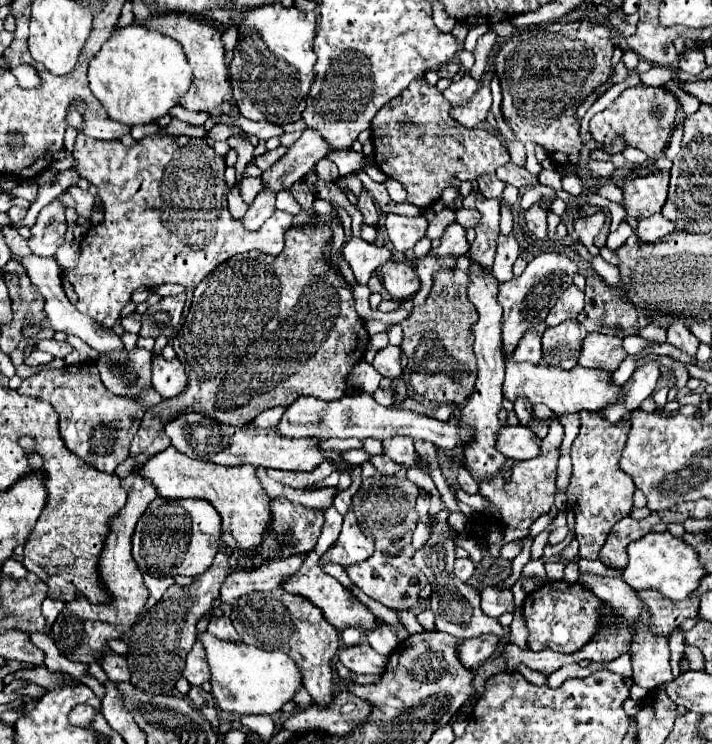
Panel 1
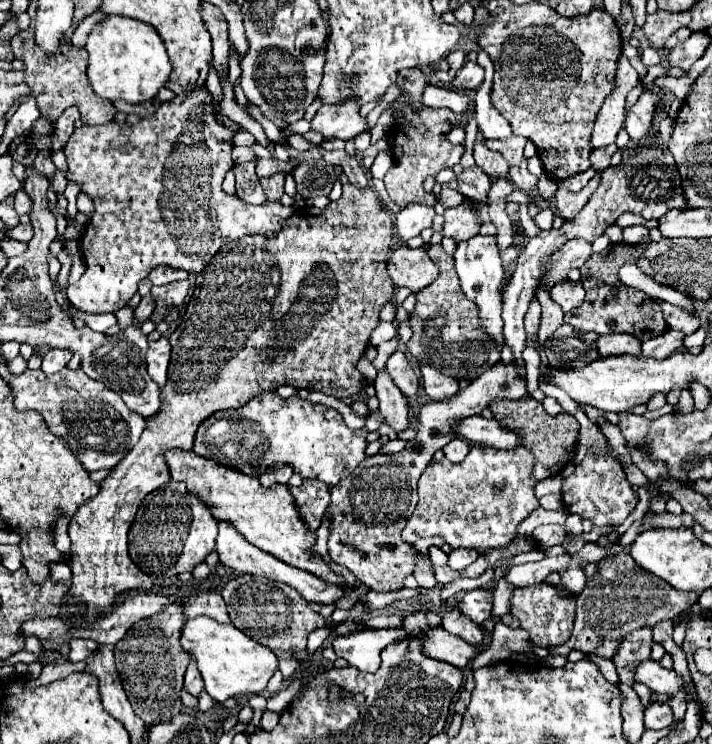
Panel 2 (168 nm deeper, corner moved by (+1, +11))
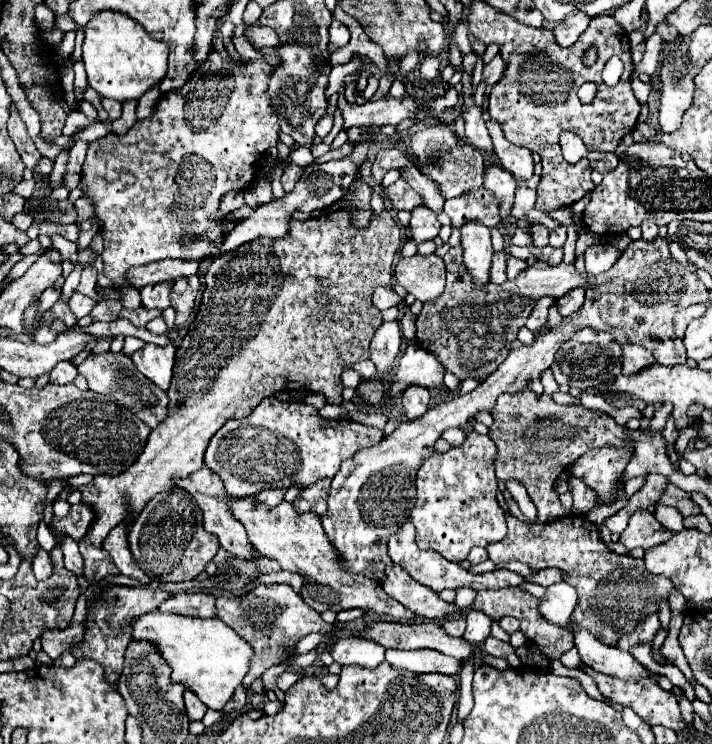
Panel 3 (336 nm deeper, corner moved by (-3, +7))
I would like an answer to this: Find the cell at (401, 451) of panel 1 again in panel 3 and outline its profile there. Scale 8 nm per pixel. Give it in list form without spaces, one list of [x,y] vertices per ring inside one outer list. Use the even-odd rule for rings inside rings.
[[[384,322],[372,338],[370,354],[372,362],[376,364],[376,378],[380,378],[382,382],[390,378],[390,372],[400,356],[400,344],[402,344],[402,334],[398,322]]]

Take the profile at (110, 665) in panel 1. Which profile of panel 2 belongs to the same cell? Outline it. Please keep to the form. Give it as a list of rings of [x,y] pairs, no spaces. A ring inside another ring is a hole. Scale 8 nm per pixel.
[[[72,638],[68,642],[68,646],[70,646],[70,662],[80,662],[86,656],[90,656],[90,652],[94,652],[94,648],[98,648],[96,642],[82,640],[82,638]]]

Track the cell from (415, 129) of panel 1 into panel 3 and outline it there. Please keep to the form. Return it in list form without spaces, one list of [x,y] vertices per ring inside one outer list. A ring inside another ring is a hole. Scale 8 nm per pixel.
[[[396,180],[394,184],[390,184],[390,186],[386,188],[386,192],[388,192],[388,198],[390,198],[392,206],[398,208],[398,210],[408,210],[408,212],[410,212],[412,208],[416,208],[416,206],[422,204],[420,194],[416,194],[416,192],[408,186],[406,180]]]

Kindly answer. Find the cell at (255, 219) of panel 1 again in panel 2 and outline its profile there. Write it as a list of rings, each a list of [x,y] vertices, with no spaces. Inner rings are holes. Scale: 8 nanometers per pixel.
[[[274,174],[270,178],[260,178],[260,184],[268,196],[268,200],[280,200],[284,194],[284,174]]]

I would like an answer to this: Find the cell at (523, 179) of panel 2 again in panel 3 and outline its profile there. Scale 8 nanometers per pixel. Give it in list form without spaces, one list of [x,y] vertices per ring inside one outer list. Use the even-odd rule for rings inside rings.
[[[494,120],[486,122],[490,138],[494,142],[494,152],[502,164],[502,168],[506,168],[518,182],[526,182],[528,178],[534,176],[534,160],[532,160],[532,152],[520,146],[510,144],[504,134],[502,128],[498,124],[494,124]]]

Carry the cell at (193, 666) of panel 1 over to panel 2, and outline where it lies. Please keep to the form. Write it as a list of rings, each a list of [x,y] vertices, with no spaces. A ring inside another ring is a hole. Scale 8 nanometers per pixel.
[[[194,660],[190,662],[190,666],[188,666],[188,670],[186,670],[184,688],[186,688],[186,692],[190,692],[194,698],[198,698],[200,692],[202,692],[202,678],[198,676],[198,668],[194,668]]]

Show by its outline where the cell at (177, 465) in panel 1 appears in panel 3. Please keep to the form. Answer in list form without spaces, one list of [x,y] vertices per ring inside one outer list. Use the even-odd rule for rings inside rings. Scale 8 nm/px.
[[[228,496],[226,504],[230,504],[232,516],[244,524],[248,532],[248,540],[254,544],[258,552],[278,560],[282,570],[298,572],[304,578],[306,590],[302,590],[302,598],[316,612],[326,612],[326,610],[340,612],[350,608],[364,608],[364,610],[374,610],[378,614],[390,614],[398,620],[410,620],[416,616],[396,600],[390,600],[390,596],[382,592],[382,586],[376,584],[376,580],[370,580],[362,574],[350,574],[338,564],[338,554],[334,546],[328,542],[318,514],[314,512],[300,514],[294,508],[294,504],[286,500],[282,500],[274,508],[268,508],[262,502],[258,502],[256,496],[246,496],[246,498]]]

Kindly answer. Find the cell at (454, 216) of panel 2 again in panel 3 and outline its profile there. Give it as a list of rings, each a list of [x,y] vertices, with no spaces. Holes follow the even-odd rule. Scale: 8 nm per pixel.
[[[478,188],[460,198],[446,200],[444,212],[450,216],[452,228],[462,228],[462,224],[468,224],[470,220],[480,220],[480,224],[486,224],[488,228],[500,224],[498,202],[486,188]]]

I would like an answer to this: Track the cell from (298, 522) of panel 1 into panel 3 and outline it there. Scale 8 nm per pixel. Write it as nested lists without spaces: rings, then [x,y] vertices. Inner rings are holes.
[[[322,480],[322,482],[312,484],[310,488],[304,488],[300,498],[296,500],[296,506],[300,510],[312,510],[312,512],[324,516],[324,512],[326,512],[326,496],[330,492],[330,482],[332,480]]]

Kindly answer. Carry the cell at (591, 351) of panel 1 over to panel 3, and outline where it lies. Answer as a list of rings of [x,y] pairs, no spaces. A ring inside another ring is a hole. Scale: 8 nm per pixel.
[[[636,344],[622,346],[622,374],[636,374],[654,362],[654,356],[646,348]]]

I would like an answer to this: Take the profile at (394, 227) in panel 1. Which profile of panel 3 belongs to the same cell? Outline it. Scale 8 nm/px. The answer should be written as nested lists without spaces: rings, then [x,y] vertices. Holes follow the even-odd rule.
[[[426,206],[414,208],[412,210],[412,220],[410,220],[410,230],[412,230],[412,240],[416,244],[432,240],[434,236],[438,236],[440,222],[436,218],[436,212],[426,208]]]

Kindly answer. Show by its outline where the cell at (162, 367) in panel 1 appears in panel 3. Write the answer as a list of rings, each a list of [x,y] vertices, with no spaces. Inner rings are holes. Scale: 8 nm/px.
[[[170,342],[166,346],[156,346],[156,344],[146,344],[138,352],[132,354],[132,360],[136,368],[152,380],[156,386],[162,390],[168,390],[170,380],[172,380],[172,366],[174,366],[174,354],[176,346]]]

